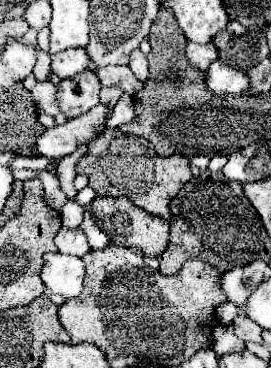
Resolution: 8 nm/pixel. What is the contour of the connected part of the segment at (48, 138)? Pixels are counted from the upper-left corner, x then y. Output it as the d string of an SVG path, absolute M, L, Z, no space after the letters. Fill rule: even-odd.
M96 104L88 114L72 118L64 126L44 130L44 134L34 144L34 154L56 160L64 158L78 146L78 142L90 142L96 138L94 130L104 126L104 114L106 106Z

